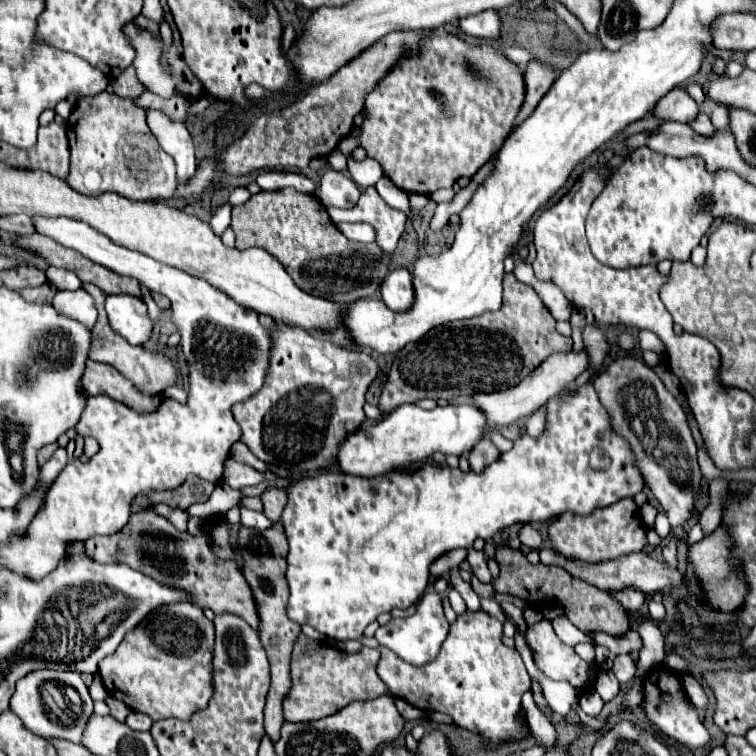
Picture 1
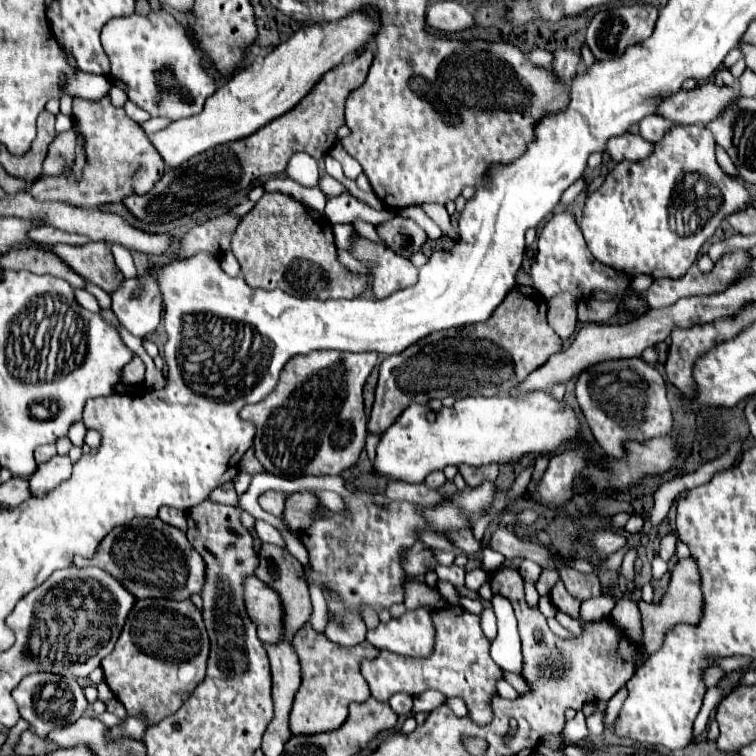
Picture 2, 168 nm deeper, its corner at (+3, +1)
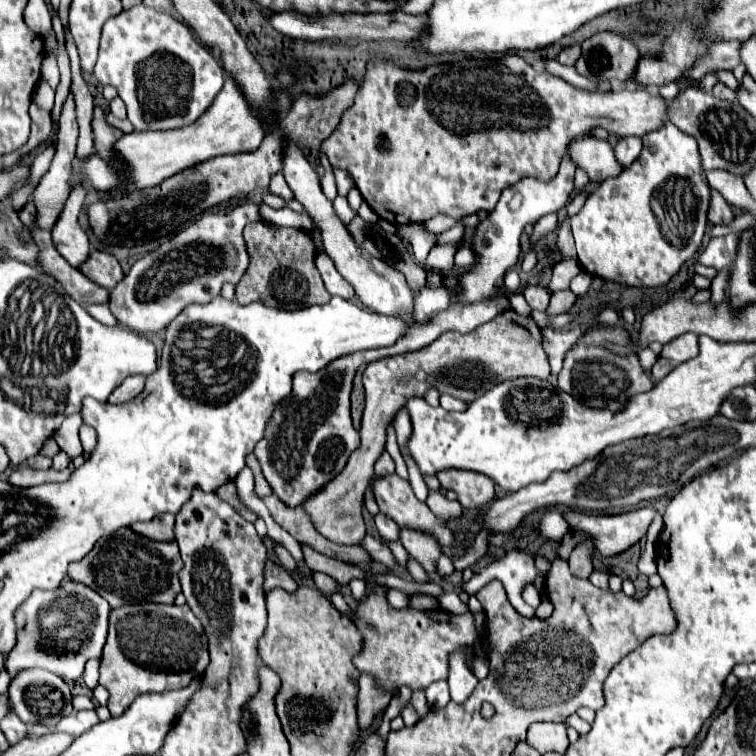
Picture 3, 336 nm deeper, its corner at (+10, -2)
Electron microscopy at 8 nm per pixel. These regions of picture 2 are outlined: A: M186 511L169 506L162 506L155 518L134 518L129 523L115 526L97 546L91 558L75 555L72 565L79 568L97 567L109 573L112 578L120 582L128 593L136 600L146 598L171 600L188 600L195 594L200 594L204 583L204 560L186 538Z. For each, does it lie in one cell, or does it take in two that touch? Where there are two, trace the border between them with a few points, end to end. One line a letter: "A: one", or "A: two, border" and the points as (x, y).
A: two, border (158, 516), (168, 525), (185, 532)

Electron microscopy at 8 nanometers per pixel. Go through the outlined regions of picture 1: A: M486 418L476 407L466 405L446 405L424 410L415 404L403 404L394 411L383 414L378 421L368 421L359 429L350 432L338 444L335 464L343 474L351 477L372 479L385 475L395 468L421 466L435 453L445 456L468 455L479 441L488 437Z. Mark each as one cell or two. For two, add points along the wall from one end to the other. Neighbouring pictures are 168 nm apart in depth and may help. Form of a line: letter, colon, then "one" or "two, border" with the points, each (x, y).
A: one

